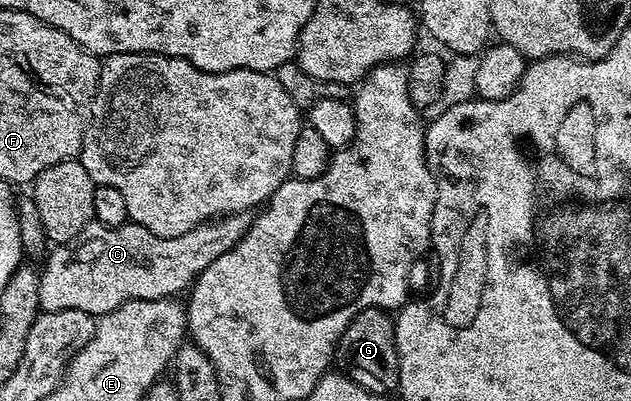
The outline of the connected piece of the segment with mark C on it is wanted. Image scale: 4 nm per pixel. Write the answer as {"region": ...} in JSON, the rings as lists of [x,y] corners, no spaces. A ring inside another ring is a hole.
{"region":[[[236,211],[195,226],[181,237],[171,238],[158,237],[144,226],[132,222],[119,227],[107,227],[93,221],[83,230],[81,240],[73,244],[56,244],[47,253],[43,263],[45,267],[42,267],[39,276],[40,308],[49,312],[77,309],[98,317],[116,311],[129,300],[157,300],[176,296],[177,292],[185,291],[213,261],[241,241],[241,237],[245,237],[252,218],[251,211]]]}

